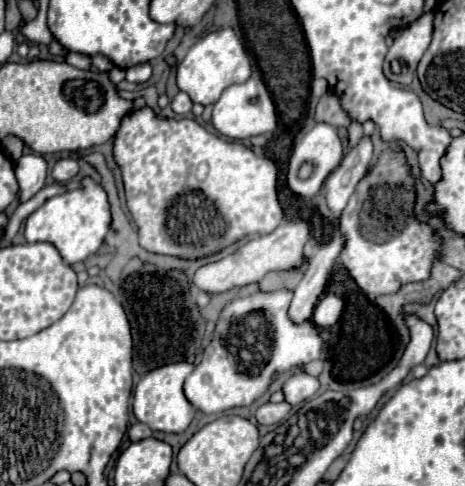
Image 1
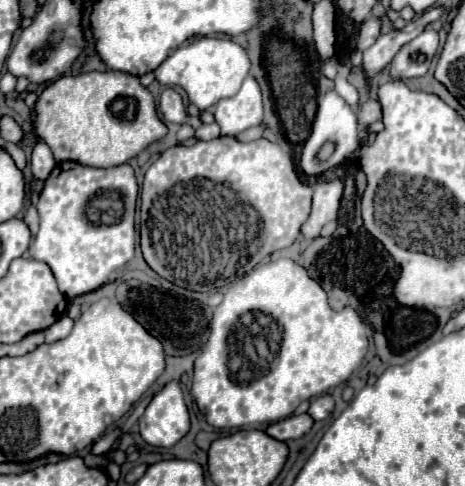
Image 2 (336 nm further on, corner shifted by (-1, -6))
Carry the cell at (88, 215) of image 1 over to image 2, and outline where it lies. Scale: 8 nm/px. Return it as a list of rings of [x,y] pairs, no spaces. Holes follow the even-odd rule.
[[[61,162],[43,184],[37,202],[39,232],[29,246],[29,254],[49,264],[59,290],[69,300],[93,292],[133,258],[135,204],[137,180],[129,164],[101,170],[77,162]]]

